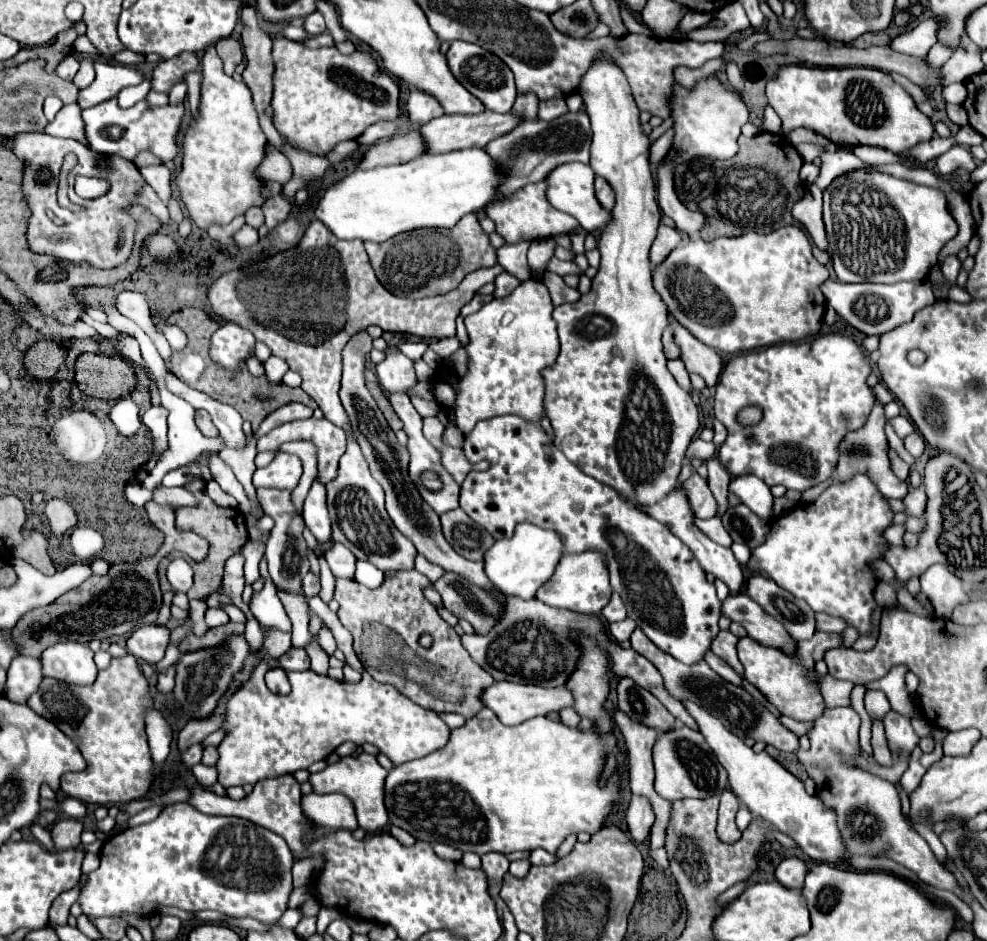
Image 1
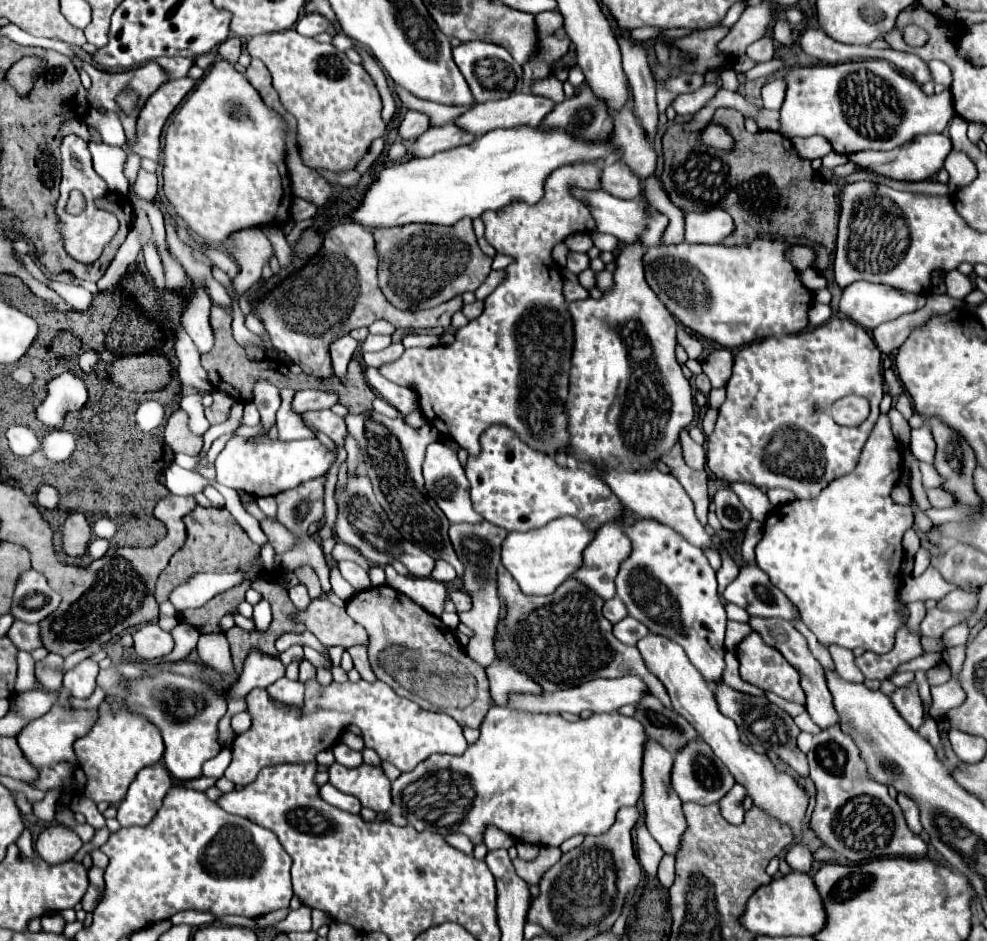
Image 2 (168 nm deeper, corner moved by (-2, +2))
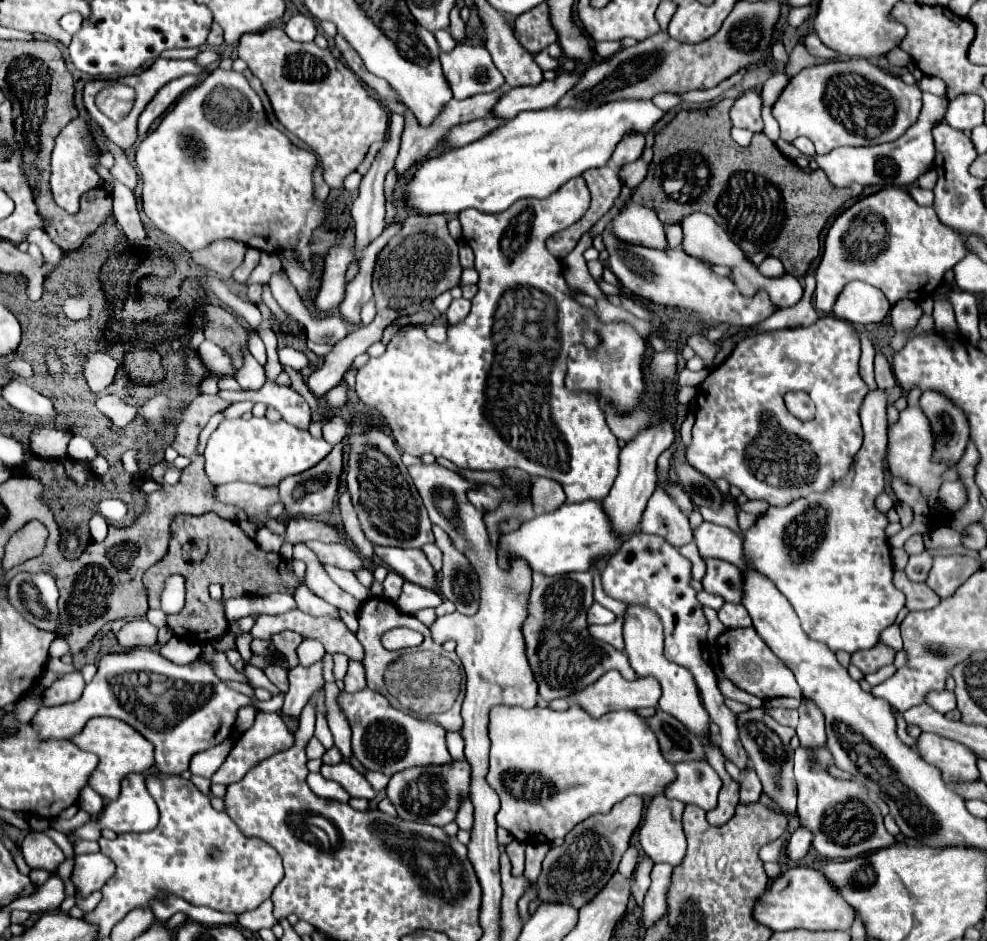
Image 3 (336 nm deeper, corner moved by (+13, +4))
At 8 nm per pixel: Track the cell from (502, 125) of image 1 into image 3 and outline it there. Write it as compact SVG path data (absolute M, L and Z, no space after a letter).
M558 72L554 80L542 80L538 86L520 86L510 88L494 106L494 116L500 116L504 120L514 118L516 114L524 110L542 110L552 108L558 104L558 100L576 86L576 80L582 74L576 72Z

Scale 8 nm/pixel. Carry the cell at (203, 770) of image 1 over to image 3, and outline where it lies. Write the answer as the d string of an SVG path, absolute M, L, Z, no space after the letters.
M224 740L222 744L210 748L210 750L204 750L204 752L198 752L196 756L192 756L190 760L190 772L196 774L196 776L204 776L204 778L212 778L212 774L222 766L222 762L226 760L226 756L230 754L232 750L232 740Z

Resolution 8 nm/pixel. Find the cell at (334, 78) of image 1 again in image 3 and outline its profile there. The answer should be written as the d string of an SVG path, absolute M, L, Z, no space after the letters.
M268 28L264 32L244 34L238 44L238 58L242 58L248 64L250 72L262 82L262 88L266 90L280 124L288 132L296 134L302 142L306 142L322 160L324 180L330 188L342 188L344 178L352 174L366 158L370 144L388 136L388 112L378 100L368 94L358 76L330 50L322 50L314 42L294 42L282 28Z

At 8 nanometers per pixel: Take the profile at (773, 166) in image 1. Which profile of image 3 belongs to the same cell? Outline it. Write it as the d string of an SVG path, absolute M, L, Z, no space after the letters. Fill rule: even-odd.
M722 100L708 110L682 110L664 130L656 134L654 160L650 164L648 178L634 190L632 200L646 208L652 208L664 224L680 224L692 212L704 212L720 224L732 240L746 252L766 252L784 262L786 272L802 278L806 276L812 260L820 254L820 232L824 230L830 216L846 208L850 202L860 200L862 186L852 184L850 188L834 188L826 174L818 170L802 170L790 158L784 158L766 134L754 134L748 148L738 146L730 136L730 108L734 100ZM800 248L800 260L796 260L794 250Z

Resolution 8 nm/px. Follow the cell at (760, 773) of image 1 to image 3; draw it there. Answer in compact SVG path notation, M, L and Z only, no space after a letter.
M628 604L626 606L626 614L624 614L624 642L626 642L626 654L630 658L630 666L634 668L634 672L638 676L654 676L660 686L662 686L662 698L660 698L660 708L678 718L690 732L694 732L700 738L708 738L708 724L710 724L710 716L702 706L702 700L698 696L698 688L692 680L692 674L666 660L664 656L664 644L662 644L662 624L660 618L656 616L656 612L644 608L642 604Z

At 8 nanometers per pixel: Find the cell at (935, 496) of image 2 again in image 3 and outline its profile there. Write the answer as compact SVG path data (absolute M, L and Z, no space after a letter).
M944 482L940 486L938 492L938 500L952 512L958 512L966 502L968 502L968 494L962 482Z

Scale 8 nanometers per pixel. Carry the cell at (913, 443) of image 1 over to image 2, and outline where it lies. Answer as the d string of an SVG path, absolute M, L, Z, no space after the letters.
M925 424L917 430L911 430L911 442L909 442L909 450L913 452L913 456L917 460L923 460L927 464L933 464L933 456L935 456L935 440L931 436L931 428Z

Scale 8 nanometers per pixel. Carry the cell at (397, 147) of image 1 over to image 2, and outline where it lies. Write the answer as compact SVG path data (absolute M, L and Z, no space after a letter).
M447 124L447 126L431 126L429 130L425 130L419 138L415 138L415 142L409 146L409 156L431 156L443 150L451 150L463 144L473 142L475 136L469 132L463 132L461 128Z

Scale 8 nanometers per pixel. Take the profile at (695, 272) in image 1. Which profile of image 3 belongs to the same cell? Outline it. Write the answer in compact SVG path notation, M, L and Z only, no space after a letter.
M606 226L602 238L610 254L610 262L608 262L610 270L618 276L618 280L628 290L632 290L634 294L646 300L652 300L662 306L690 310L700 318L708 318L710 322L730 322L732 326L740 326L740 328L756 326L758 322L772 316L776 310L770 298L766 296L766 292L758 292L754 298L744 298L740 296L738 288L732 284L730 278L720 278L712 274L710 264L696 260L682 250L674 250L674 248L654 250L654 248L622 242L620 238L614 236L610 226Z

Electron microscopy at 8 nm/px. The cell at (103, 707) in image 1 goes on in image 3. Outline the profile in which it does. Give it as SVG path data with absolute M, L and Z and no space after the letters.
M96 717L88 720L84 732L70 738L78 748L94 752L100 758L98 768L90 776L90 786L106 800L116 800L120 794L120 782L128 774L142 774L154 766L154 746L132 726L111 717Z

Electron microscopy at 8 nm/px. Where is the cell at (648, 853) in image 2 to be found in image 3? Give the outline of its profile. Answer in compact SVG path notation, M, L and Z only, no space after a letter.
M640 854L640 862L636 866L636 872L634 872L634 882L632 882L632 894L634 894L634 900L638 906L642 906L644 902L644 896L650 888L650 870L652 870L652 860L646 856L646 854Z

